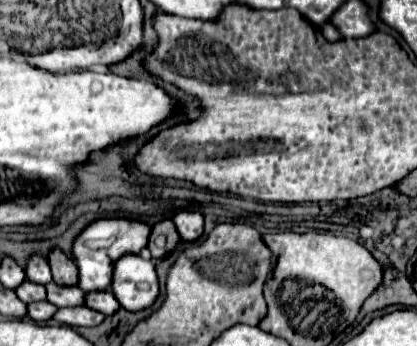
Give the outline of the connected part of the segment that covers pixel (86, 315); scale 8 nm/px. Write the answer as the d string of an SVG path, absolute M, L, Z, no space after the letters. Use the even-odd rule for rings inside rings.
M71 306L71 308L59 308L53 318L69 326L97 326L105 316L87 306Z

